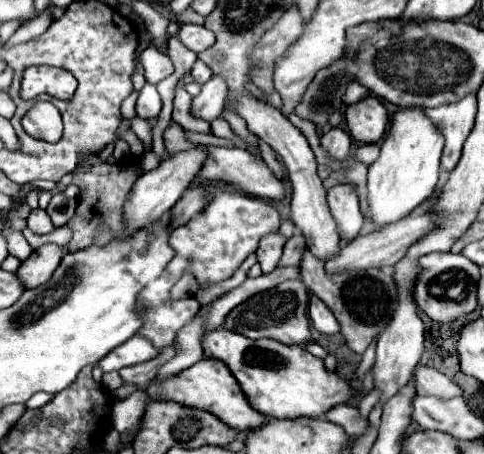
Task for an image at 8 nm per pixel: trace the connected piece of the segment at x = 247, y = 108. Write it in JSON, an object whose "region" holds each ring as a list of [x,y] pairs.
{"region":[[[243,95],[243,99],[235,99],[235,109],[239,111],[239,115],[243,115],[243,119],[247,121],[247,127],[251,127],[251,133],[255,133],[259,139],[269,143],[275,149],[275,153],[281,157],[281,161],[285,163],[285,169],[287,169],[287,175],[289,175],[289,181],[293,187],[291,219],[293,219],[295,227],[307,237],[307,249],[317,259],[327,263],[329,259],[339,255],[341,237],[337,233],[337,223],[335,223],[333,215],[329,213],[323,181],[317,175],[317,161],[315,161],[315,155],[313,155],[305,135],[295,125],[291,125],[289,119],[283,117],[281,111],[277,111],[269,103],[263,103],[257,97]]]}

